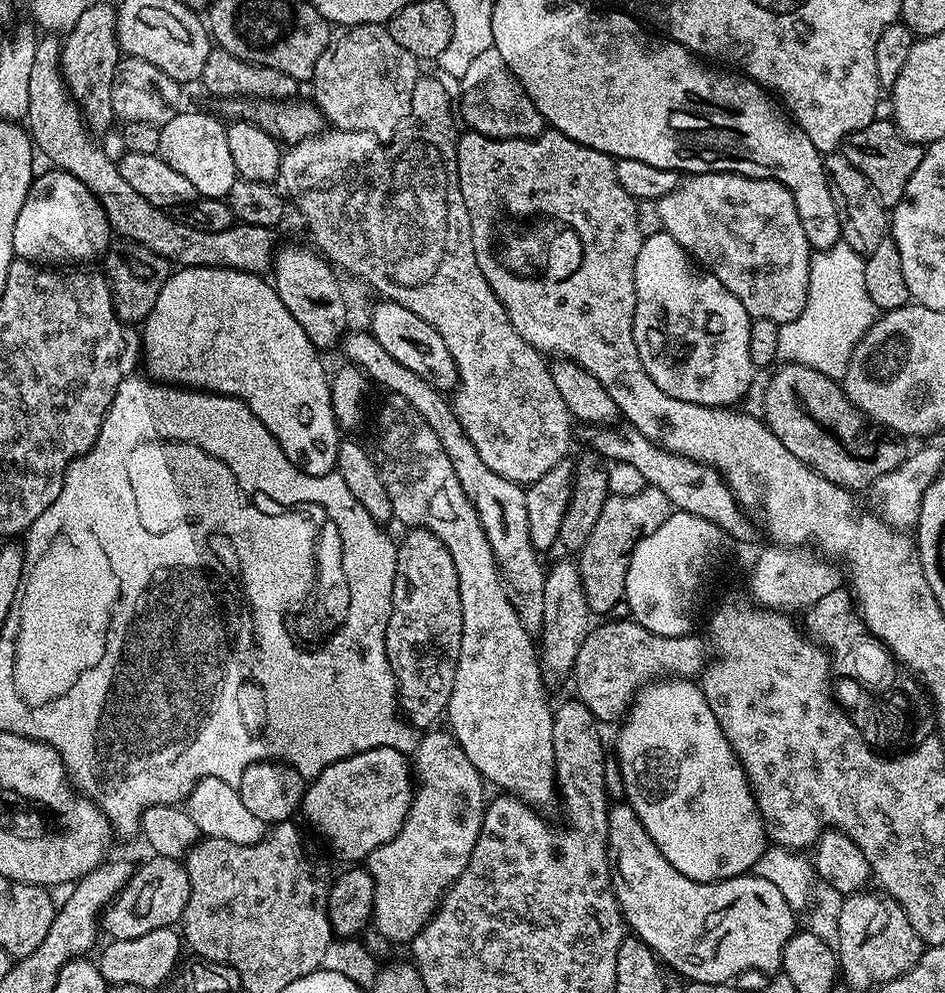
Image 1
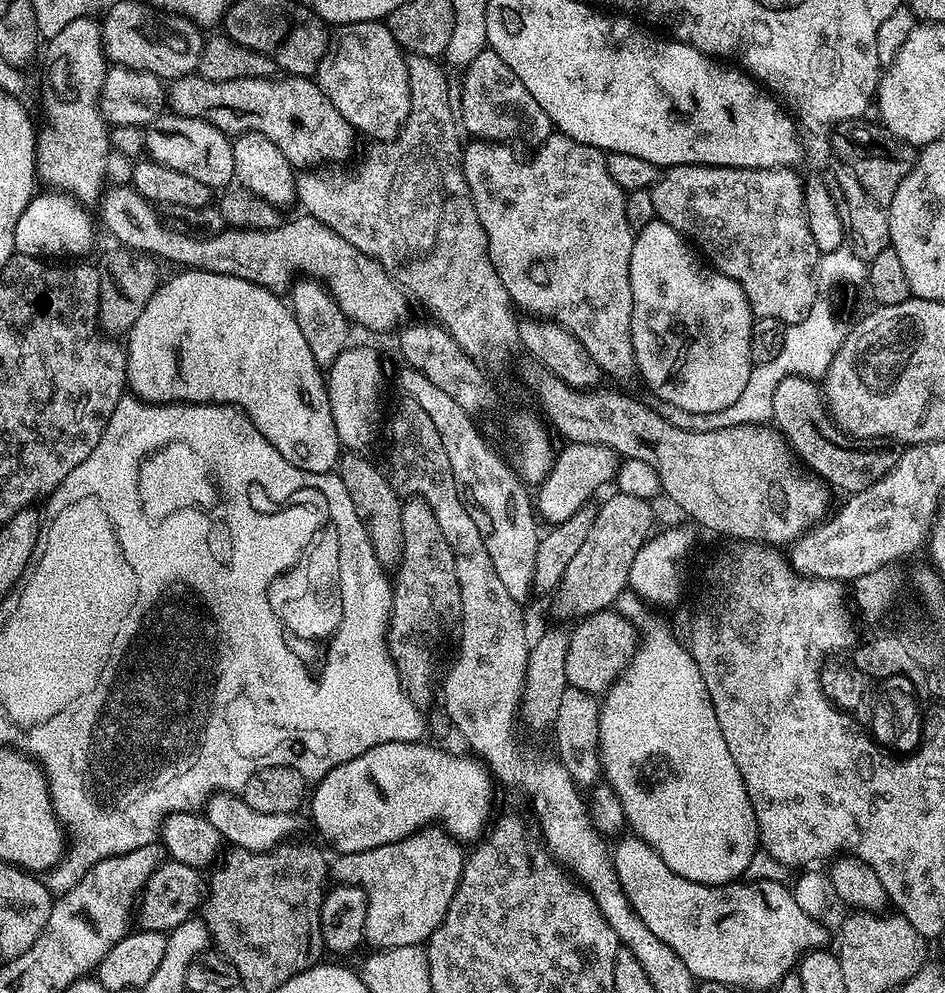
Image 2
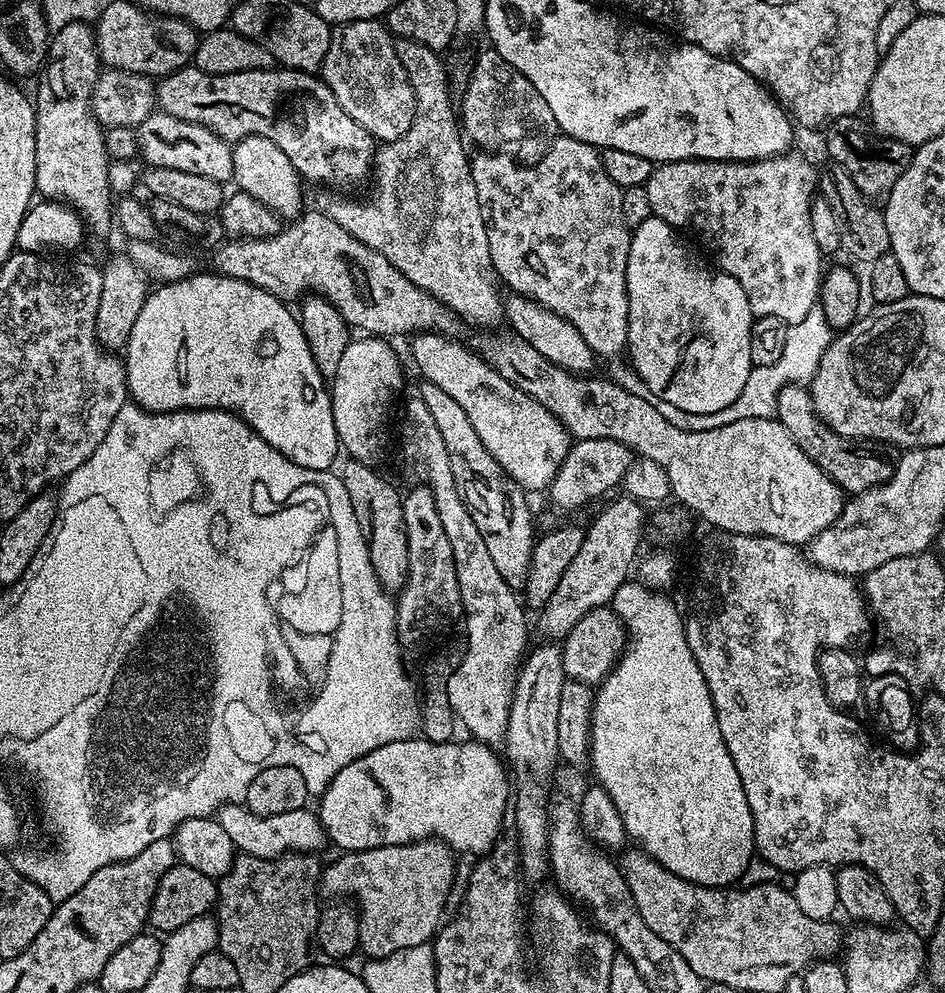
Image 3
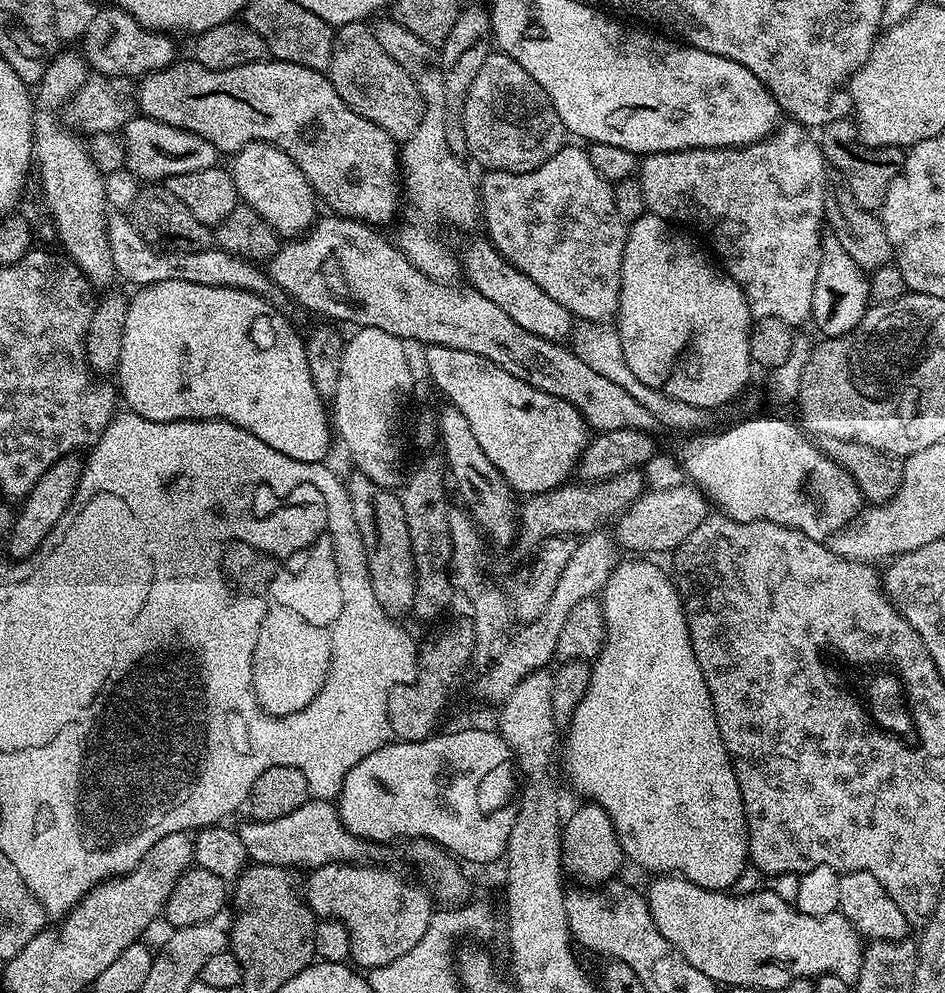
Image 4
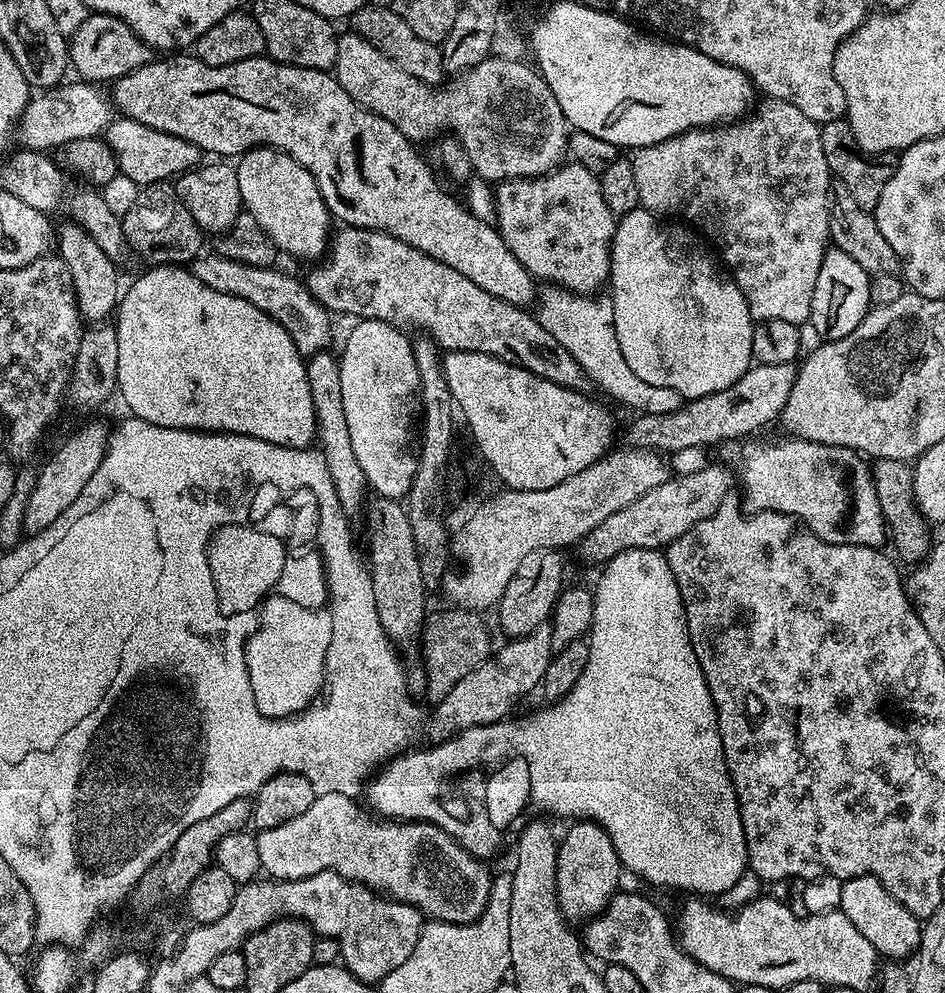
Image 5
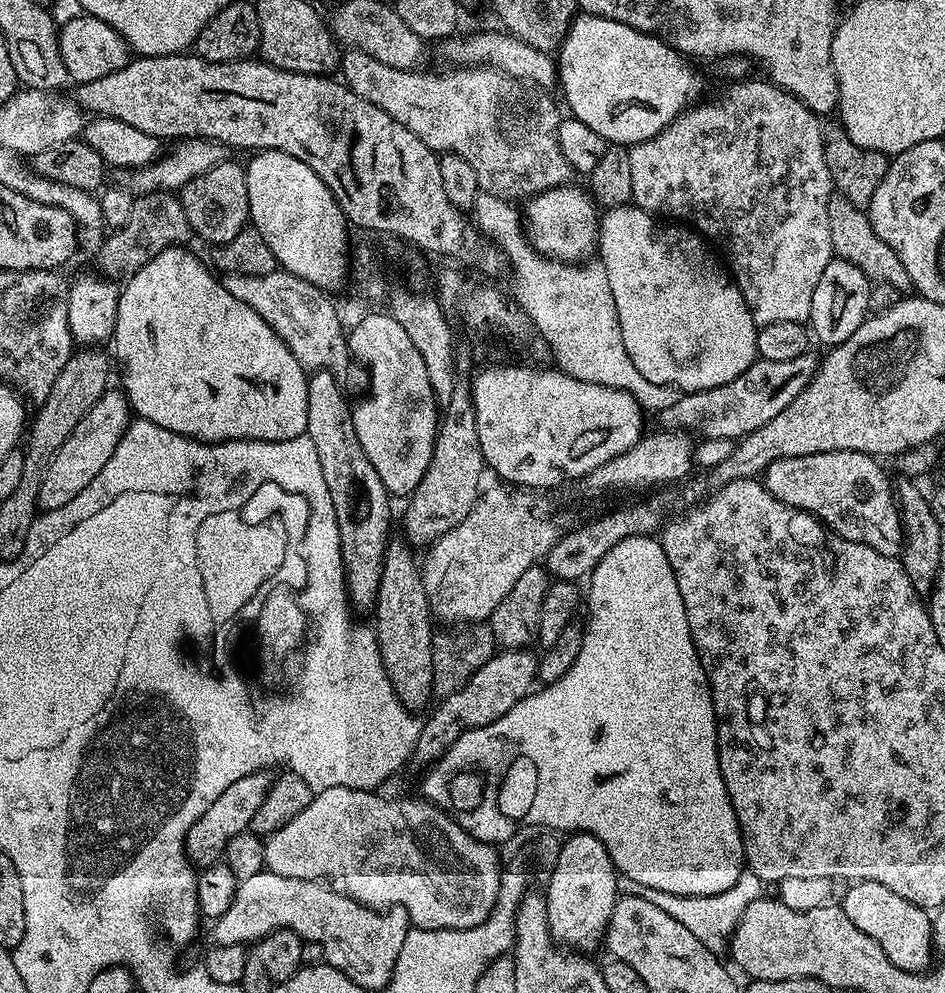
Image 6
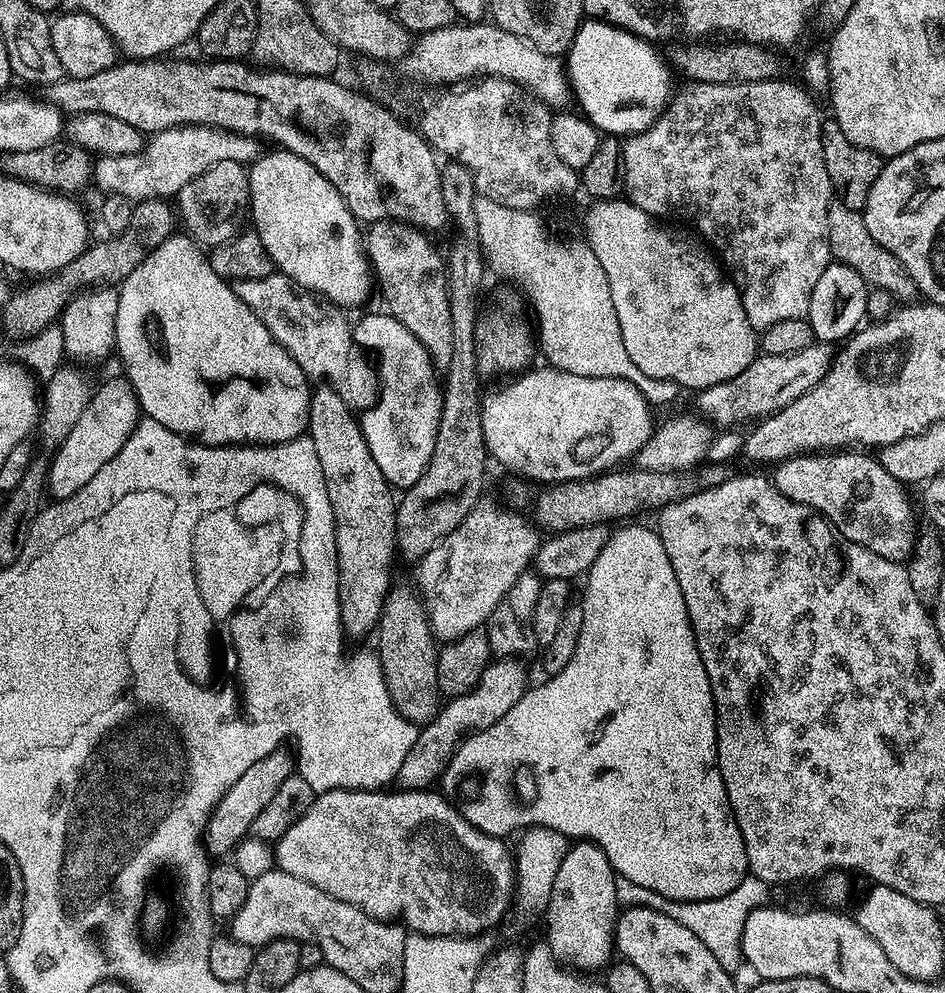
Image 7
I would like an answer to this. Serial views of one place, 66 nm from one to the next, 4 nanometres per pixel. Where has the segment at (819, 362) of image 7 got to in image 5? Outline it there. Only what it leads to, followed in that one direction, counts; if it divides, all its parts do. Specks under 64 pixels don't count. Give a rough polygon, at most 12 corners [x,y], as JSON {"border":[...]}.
{"border":[[754,364],[734,386],[640,414],[627,443],[671,454],[779,421],[798,368]]}

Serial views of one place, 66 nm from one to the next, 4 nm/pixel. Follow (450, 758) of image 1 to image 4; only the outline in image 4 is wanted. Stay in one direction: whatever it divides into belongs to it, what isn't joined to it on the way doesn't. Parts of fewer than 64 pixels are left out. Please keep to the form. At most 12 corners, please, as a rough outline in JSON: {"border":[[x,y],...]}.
{"border":[[337,862],[302,892],[350,934],[351,963],[390,966],[434,901],[392,868]]}

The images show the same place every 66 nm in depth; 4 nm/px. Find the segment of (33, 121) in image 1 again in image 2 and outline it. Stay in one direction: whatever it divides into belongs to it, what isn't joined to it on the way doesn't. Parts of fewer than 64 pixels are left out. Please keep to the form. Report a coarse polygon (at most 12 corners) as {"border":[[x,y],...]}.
{"border":[[126,184],[98,207],[117,245],[277,294],[324,284],[353,325],[386,331],[405,293],[300,214],[209,236],[160,221]]}

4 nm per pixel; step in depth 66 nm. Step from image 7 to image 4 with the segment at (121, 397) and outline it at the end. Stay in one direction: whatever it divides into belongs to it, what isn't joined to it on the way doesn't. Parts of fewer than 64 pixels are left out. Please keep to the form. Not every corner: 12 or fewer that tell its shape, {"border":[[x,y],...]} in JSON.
{"border":[[79,455],[64,456],[24,497],[8,552],[33,556],[72,504]]}

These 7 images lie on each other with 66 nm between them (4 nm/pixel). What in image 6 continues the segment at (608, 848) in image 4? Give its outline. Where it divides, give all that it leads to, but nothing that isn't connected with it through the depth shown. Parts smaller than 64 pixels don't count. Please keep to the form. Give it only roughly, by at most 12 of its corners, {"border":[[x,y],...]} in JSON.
{"border":[[571,833],[543,893],[556,943],[603,945],[618,899],[606,846]]}

